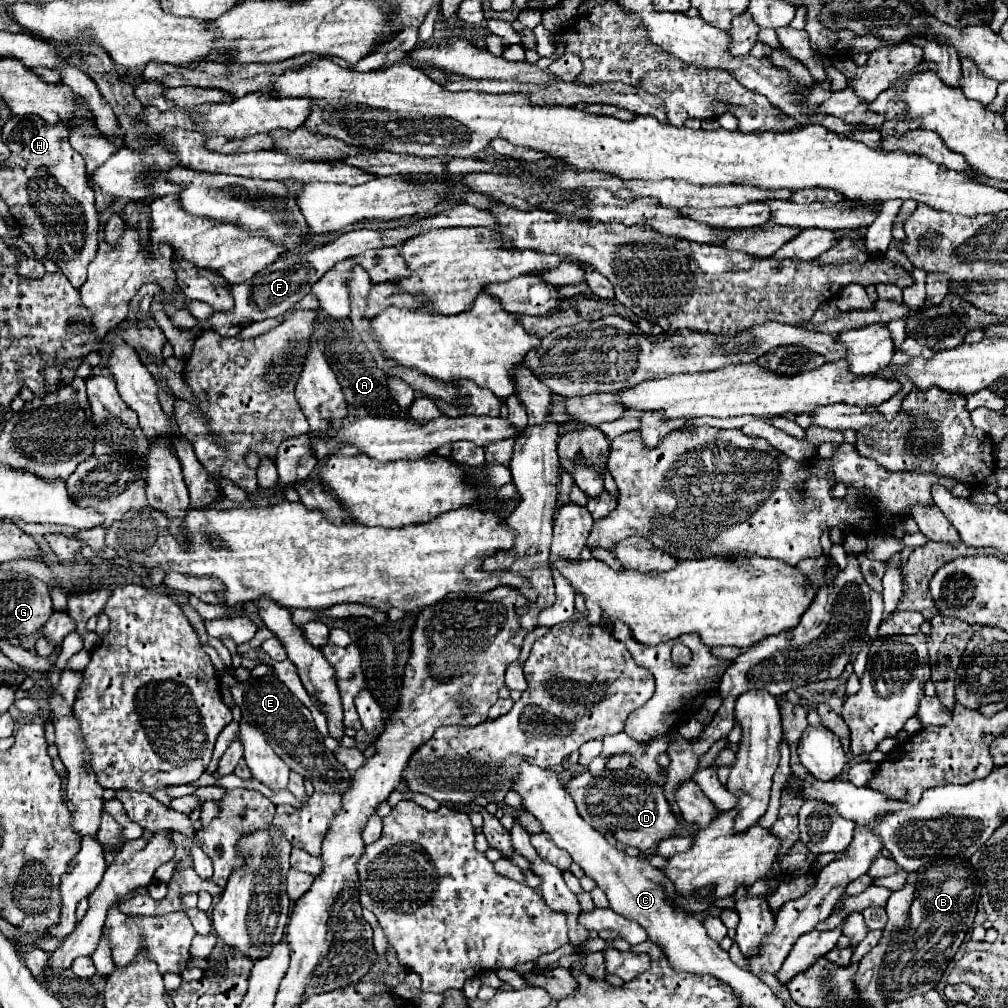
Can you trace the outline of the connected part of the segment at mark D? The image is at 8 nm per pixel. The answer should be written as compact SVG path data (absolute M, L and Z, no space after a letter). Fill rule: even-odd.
M636 767L620 769L620 771L602 771L600 775L592 775L590 771L572 777L566 787L568 795L572 795L580 817L590 823L602 835L614 835L624 845L638 847L640 851L650 849L654 843L662 839L670 839L674 835L686 835L696 831L694 825L686 825L676 819L670 811L668 801L664 799L662 787L656 783L646 783L648 775L644 775ZM688 829L688 831L686 831Z

